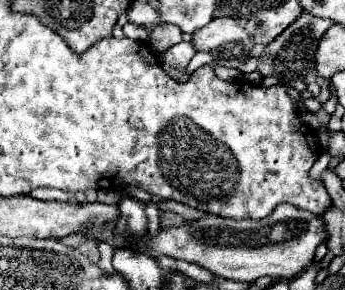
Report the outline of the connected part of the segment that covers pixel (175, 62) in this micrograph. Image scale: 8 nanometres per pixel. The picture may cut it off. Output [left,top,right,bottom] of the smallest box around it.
[161,43,195,79]

